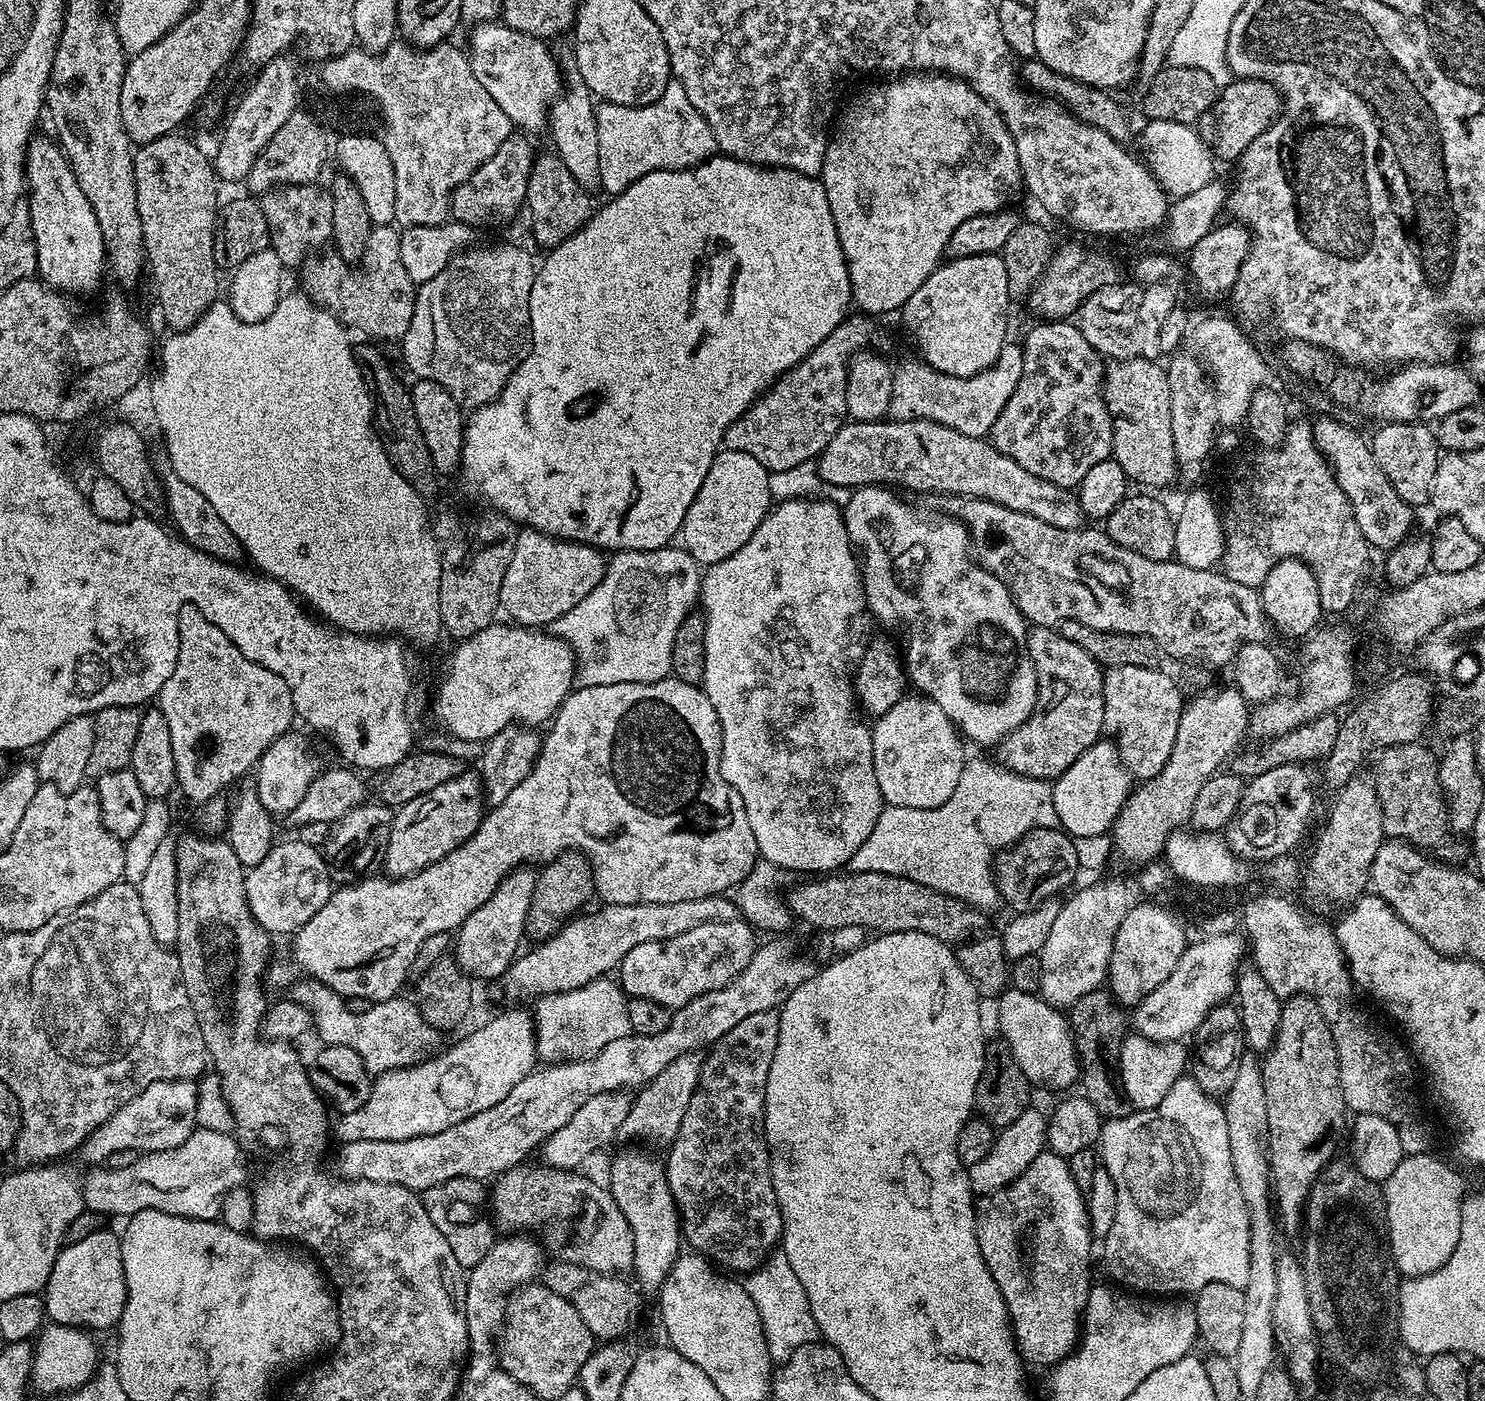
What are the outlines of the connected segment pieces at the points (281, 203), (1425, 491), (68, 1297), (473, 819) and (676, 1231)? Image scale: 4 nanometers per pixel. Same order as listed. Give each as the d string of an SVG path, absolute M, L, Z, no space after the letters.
M315 183L287 185L282 189L265 193L261 197L260 203L269 228L269 247L278 254L285 269L292 270L292 267L295 269L303 265L313 253L321 251L323 249L321 247L331 241L334 216L333 198L331 191L325 187L322 189L320 186Z
M1384 422L1381 428L1370 436L1370 447L1374 454L1374 462L1390 480L1390 486L1398 492L1401 498L1413 506L1427 505L1432 486L1432 470L1438 459L1438 445L1435 431L1427 423L1397 424Z
M108 1231L61 1247L42 1293L44 1315L51 1323L85 1330L115 1329L119 1325L126 1306L126 1274L122 1270L121 1237Z
M465 770L460 776L444 782L429 793L397 807L382 844L383 871L392 878L409 876L446 858L450 850L466 842L476 832L484 817L483 798L483 780L479 773Z
M636 1152L618 1153L612 1160L610 1191L614 1202L618 1202L618 1210L630 1222L630 1234L634 1234L632 1272L646 1287L659 1289L682 1252L680 1215L672 1201L663 1163Z

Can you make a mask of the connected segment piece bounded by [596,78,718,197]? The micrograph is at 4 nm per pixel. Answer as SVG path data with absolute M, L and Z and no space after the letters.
M675 78L668 81L666 90L660 97L641 108L631 108L621 104L601 103L596 109L598 122L598 164L600 166L600 188L608 191L609 197L617 196L626 190L638 178L658 170L678 170L679 168L695 168L710 157L717 155L716 139L706 122L706 118L686 98L686 90Z

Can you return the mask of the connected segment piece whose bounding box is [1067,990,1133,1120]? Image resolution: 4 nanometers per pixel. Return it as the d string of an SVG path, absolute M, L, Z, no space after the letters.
M1097 990L1078 998L1067 1013L1068 1023L1072 1030L1072 1041L1076 1047L1076 1057L1080 1059L1080 1079L1079 1087L1082 1095L1098 1110L1101 1118L1113 1120L1122 1118L1133 1111L1132 1103L1125 1098L1124 1093L1118 1083L1117 1077L1108 1069L1108 1060L1104 1057L1104 1052L1115 1053L1118 1048L1118 1038L1125 1035L1126 1016L1123 1016L1121 1005L1112 999L1107 991Z

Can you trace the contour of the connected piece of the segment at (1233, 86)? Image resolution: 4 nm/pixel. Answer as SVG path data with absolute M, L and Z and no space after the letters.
M1236 78L1233 79L1232 83L1225 84L1219 89L1217 98L1212 103L1212 108L1206 110L1206 114L1202 114L1202 118L1198 122L1200 136L1208 144L1213 157L1217 161L1239 161L1241 154L1250 146L1250 142L1254 142L1254 138L1258 138L1258 134L1265 132L1279 118L1282 96L1278 88L1278 93L1276 93L1276 88L1277 85L1270 80L1242 80Z

